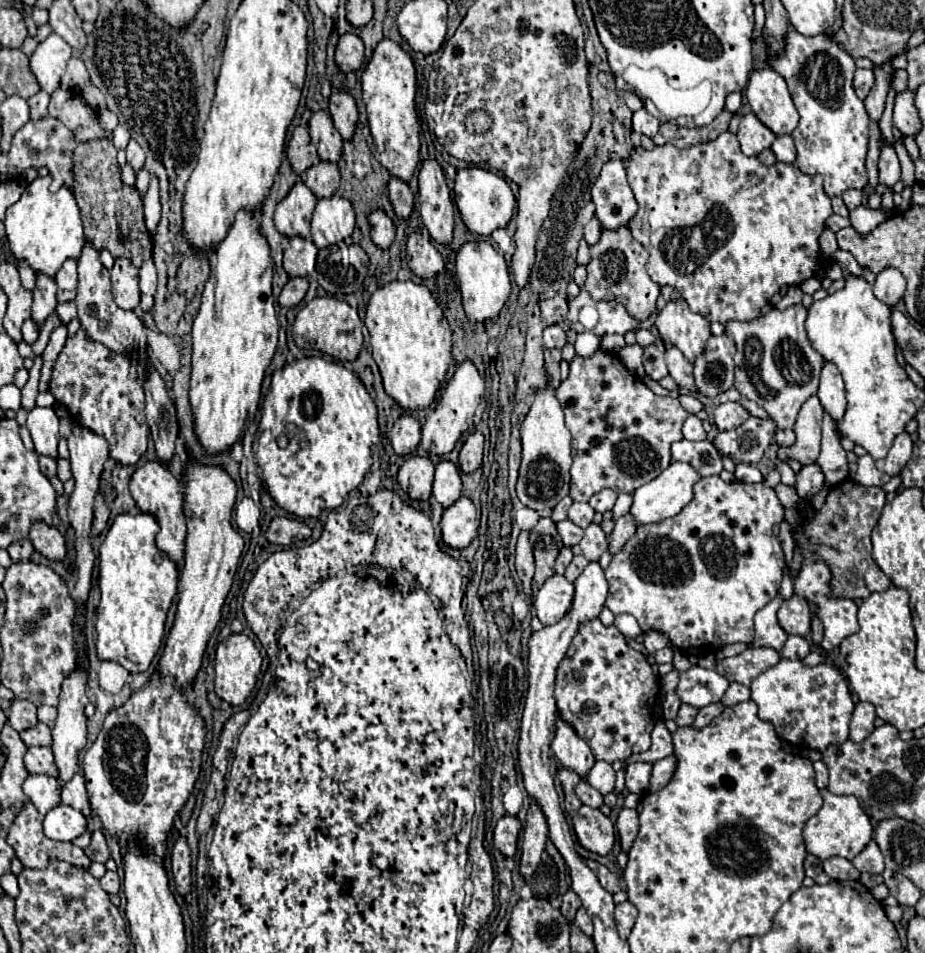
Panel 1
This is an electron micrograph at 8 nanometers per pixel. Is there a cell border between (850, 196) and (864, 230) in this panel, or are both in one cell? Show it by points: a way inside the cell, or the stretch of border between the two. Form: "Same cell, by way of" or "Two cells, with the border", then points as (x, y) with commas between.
Two cells, with the border (849, 211), (855, 210), (856, 208), (858, 208), (858, 206), (865, 204)

